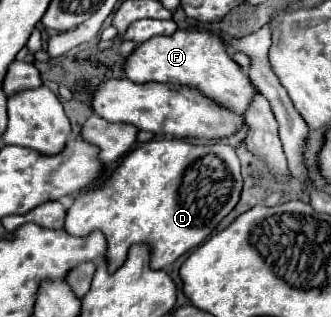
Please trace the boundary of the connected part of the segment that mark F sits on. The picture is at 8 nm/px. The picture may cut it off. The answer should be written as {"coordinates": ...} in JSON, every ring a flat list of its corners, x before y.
{"coordinates":[[178,29,168,37,152,37,150,41,136,47,136,51,126,61,126,77,134,83,172,83,196,89,210,101,224,109,244,117,248,105,256,95,256,87,250,77,240,69,240,65,230,57,226,41,210,31,182,31]]}

